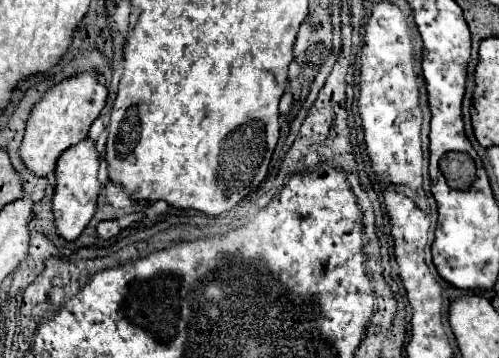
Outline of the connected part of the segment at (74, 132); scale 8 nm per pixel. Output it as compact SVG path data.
M84 71L80 75L68 77L54 87L50 87L40 101L32 107L32 113L26 123L26 135L20 147L20 157L26 167L38 177L54 171L58 157L78 141L86 139L92 121L100 115L106 105L108 89L100 83L96 71Z

